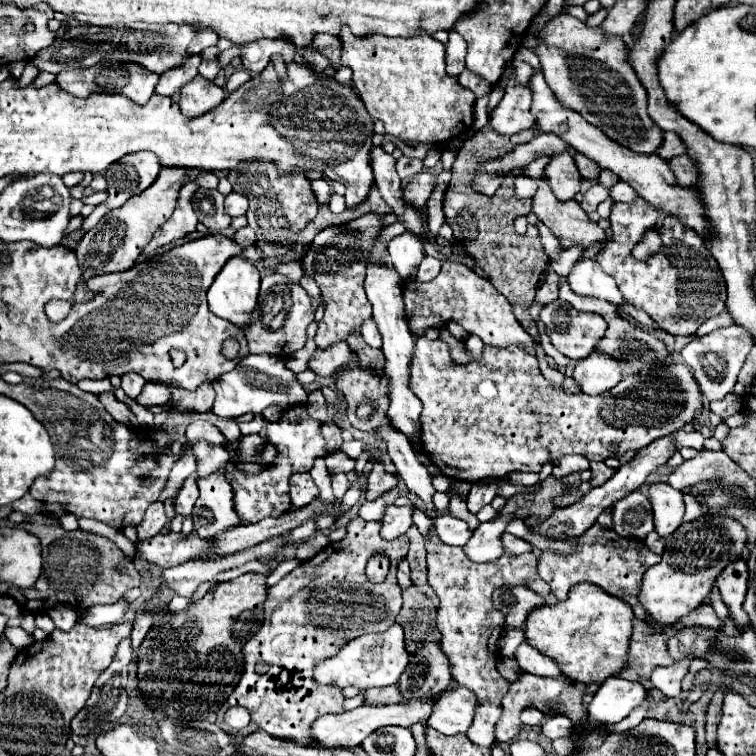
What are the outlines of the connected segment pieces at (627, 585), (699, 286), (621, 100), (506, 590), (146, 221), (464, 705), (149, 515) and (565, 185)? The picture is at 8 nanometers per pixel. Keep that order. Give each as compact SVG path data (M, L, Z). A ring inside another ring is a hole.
M594 523L580 537L576 549L570 555L564 557L564 555L556 555L552 551L548 555L548 551L544 551L544 555L538 559L538 573L550 585L550 589L558 597L558 601L566 599L572 585L594 583L594 585L602 587L608 595L614 595L614 597L626 601L634 609L634 615L638 619L650 621L650 617L646 617L646 611L638 603L638 593L640 593L640 583L642 583L644 571L648 571L648 567L652 567L656 563L660 563L660 555L652 553L642 541L618 537L616 531L604 529L598 523Z
M636 199L636 203L614 203L610 223L612 241L596 255L596 261L614 277L630 305L646 311L670 335L696 335L696 329L706 319L722 313L726 307L726 283L716 259L708 255L708 247L704 247L704 239L698 233L674 217L660 219L658 211L644 199ZM648 229L660 233L662 249L646 261L638 261L632 257L632 249Z
M564 13L552 17L544 29L528 31L542 39L534 51L540 57L548 87L564 107L580 113L622 147L644 155L654 155L660 149L664 133L648 117L648 95L628 63L628 45L622 37L604 35L600 29L588 29L580 19Z
M500 587L494 591L492 599L496 609L504 613L506 625L510 627L522 627L532 609L548 603L548 599L540 597L528 587Z
M166 167L160 171L160 175L158 175L156 183L152 183L152 187L148 187L144 193L130 199L126 205L104 215L100 219L100 223L84 235L78 249L74 251L78 257L80 269L84 271L84 279L90 279L100 273L116 273L116 271L130 269L136 263L138 255L142 253L144 245L152 239L154 231L160 229L160 225L164 221L168 221L168 217L172 215L180 189L184 187L186 181L188 181L186 169Z
M452 685L450 691L440 695L440 703L436 703L436 711L428 717L428 727L440 731L442 735L466 733L472 723L476 709L476 697L466 689Z
M156 501L146 509L146 515L142 519L140 525L136 525L136 535L138 539L146 539L146 537L154 537L162 531L162 527L168 523L166 513L164 513L164 503Z
M558 153L550 157L550 163L544 169L544 179L548 179L556 199L568 201L580 191L580 175L570 153Z

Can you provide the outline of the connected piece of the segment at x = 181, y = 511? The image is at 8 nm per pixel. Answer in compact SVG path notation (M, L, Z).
M188 477L178 493L178 497L174 499L174 509L178 515L182 517L190 517L192 513L192 507L198 499L198 485L196 485L196 479L194 477Z

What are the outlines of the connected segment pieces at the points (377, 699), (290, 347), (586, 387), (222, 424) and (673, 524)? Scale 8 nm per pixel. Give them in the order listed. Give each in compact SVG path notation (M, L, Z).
M396 685L390 687L376 687L376 689L368 689L364 691L364 703L366 705L390 705L390 703L400 703L402 701L402 693L398 691Z
M278 273L264 275L260 297L258 297L258 307L252 313L252 325L244 329L250 353L288 357L300 351L306 343L306 327L312 323L312 319L314 319L314 311L310 305L310 297L298 283Z
M592 353L578 361L574 369L574 379L586 395L600 395L612 389L622 379L622 361L610 355Z
M214 419L212 425L214 425L228 441L238 441L238 439L242 437L236 421L230 421L230 419Z
M656 483L650 487L650 501L654 515L654 531L666 539L682 523L682 491L676 491L668 483Z

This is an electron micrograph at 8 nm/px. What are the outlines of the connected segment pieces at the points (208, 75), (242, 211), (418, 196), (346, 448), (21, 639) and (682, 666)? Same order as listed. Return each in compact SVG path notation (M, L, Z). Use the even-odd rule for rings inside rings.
M202 61L202 65L198 67L198 73L204 77L204 79L214 79L216 73L220 71L220 65L216 61Z
M232 191L228 197L226 197L226 213L230 217L238 217L238 215L246 215L248 211L248 199L236 191Z
M422 171L418 175L414 175L402 189L404 193L404 199L408 203L412 203L414 207L424 207L432 189L434 189L434 175L428 173L428 171Z
M360 440L344 442L340 448L349 458L357 459L363 452L363 443Z
M6 627L4 635L18 650L28 647L35 641L34 637L28 635L21 627Z
M682 659L670 667L658 667L658 669L654 669L650 681L666 697L678 697L682 691L680 681L688 673L688 665L690 665L690 659Z

